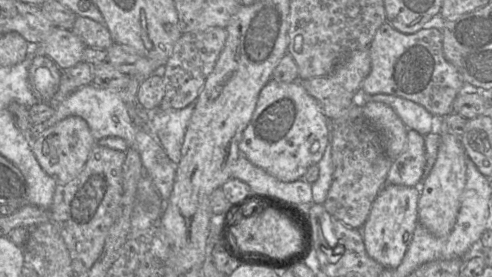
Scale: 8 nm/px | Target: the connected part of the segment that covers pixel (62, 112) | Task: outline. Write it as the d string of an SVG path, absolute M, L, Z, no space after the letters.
M93 84L80 87L63 101L55 103L54 114L43 123L49 128L69 116L84 119L95 141L106 137L120 137L127 143L129 149L135 141L138 129L132 123L127 106L121 98L121 91L102 89Z

